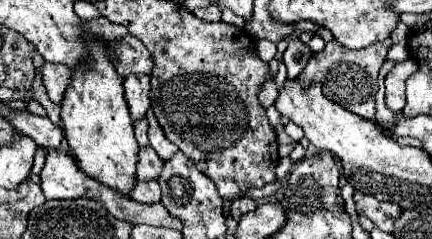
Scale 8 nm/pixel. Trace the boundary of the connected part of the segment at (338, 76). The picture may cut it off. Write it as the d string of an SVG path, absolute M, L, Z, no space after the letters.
M386 39L382 43L374 43L370 47L358 49L358 51L350 51L346 47L342 47L338 41L330 41L326 43L326 47L320 53L314 53L308 61L308 65L304 67L304 71L300 73L298 81L302 83L304 89L308 89L314 83L322 83L324 95L346 107L348 111L362 115L366 119L374 119L374 93L376 93L376 79L378 79L378 71L386 59L386 53L390 49L392 41Z

